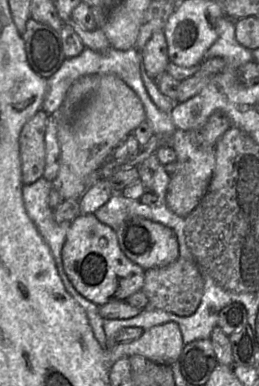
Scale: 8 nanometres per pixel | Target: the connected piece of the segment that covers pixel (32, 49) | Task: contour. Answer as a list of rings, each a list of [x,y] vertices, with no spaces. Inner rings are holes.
[[[30,17],[23,39],[28,62],[36,73],[48,79],[60,69],[66,58],[58,30]]]

